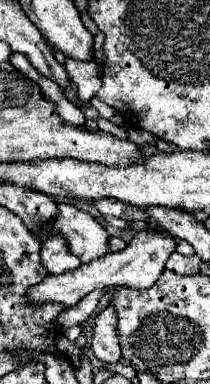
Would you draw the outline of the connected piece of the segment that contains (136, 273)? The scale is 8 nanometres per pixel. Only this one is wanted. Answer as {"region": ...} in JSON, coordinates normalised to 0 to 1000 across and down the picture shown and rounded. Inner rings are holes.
{"region":[[[781,594],[743,599],[676,599],[657,604],[619,635],[571,651],[571,656],[524,656],[514,667],[486,667],[476,677],[448,677],[438,688],[390,688],[381,698],[343,708],[305,708],[276,719],[219,719],[190,740],[152,745],[133,755],[133,781],[181,792],[181,786],[286,786],[314,802],[352,797],[381,786],[410,766],[438,755],[495,755],[495,750],[714,750],[771,714],[781,688],[800,667],[838,651],[838,620],[790,604]]]}

